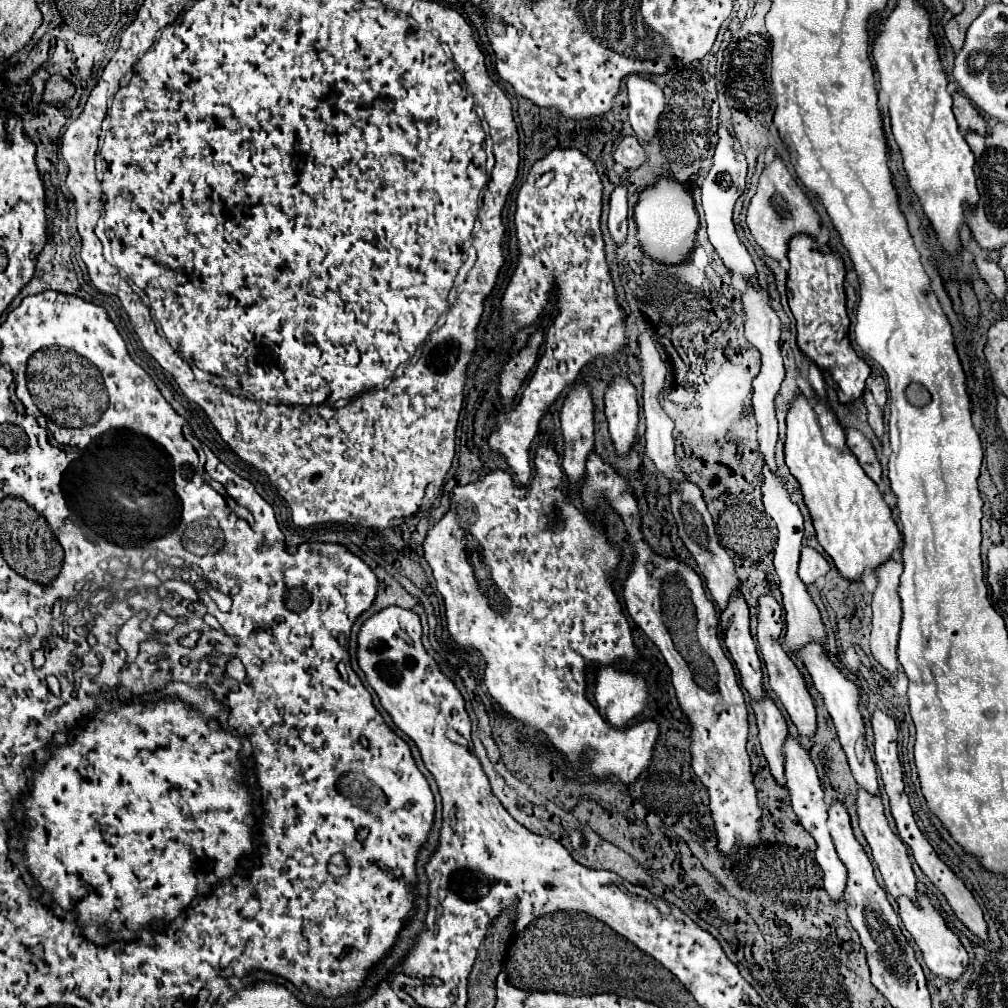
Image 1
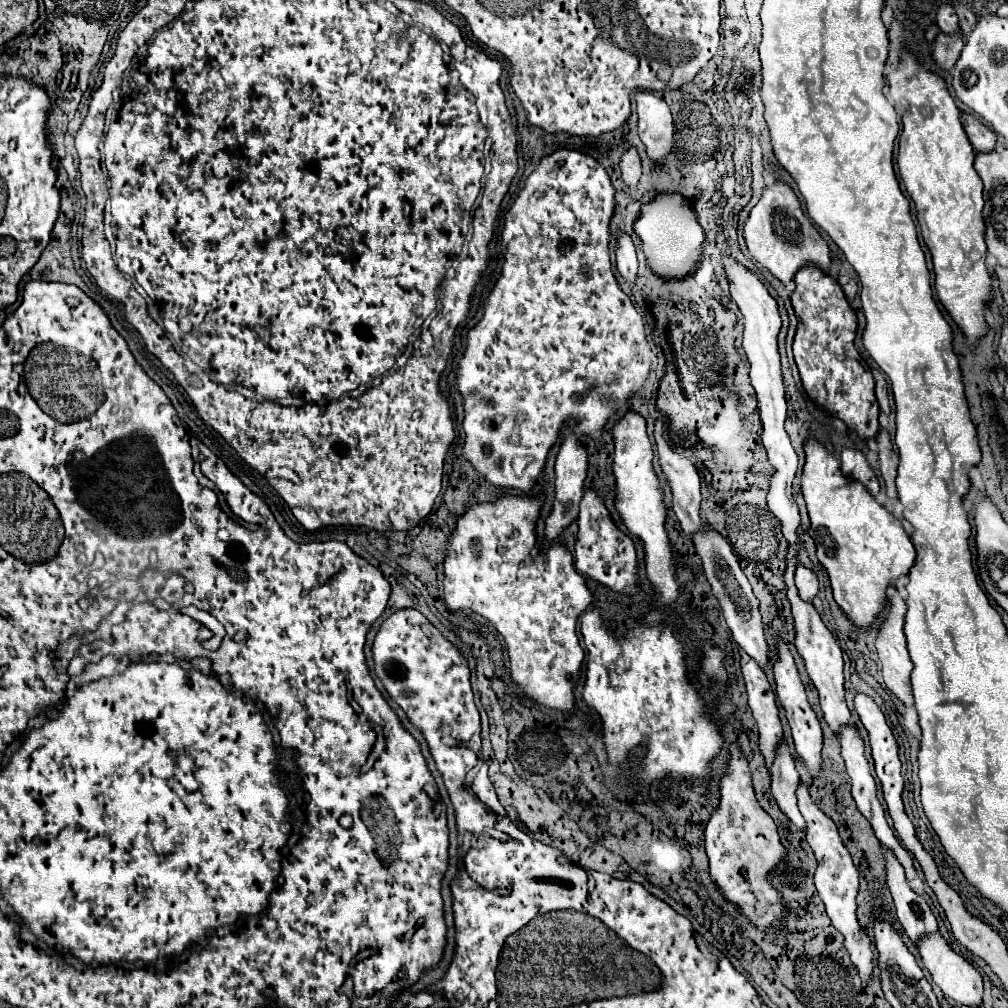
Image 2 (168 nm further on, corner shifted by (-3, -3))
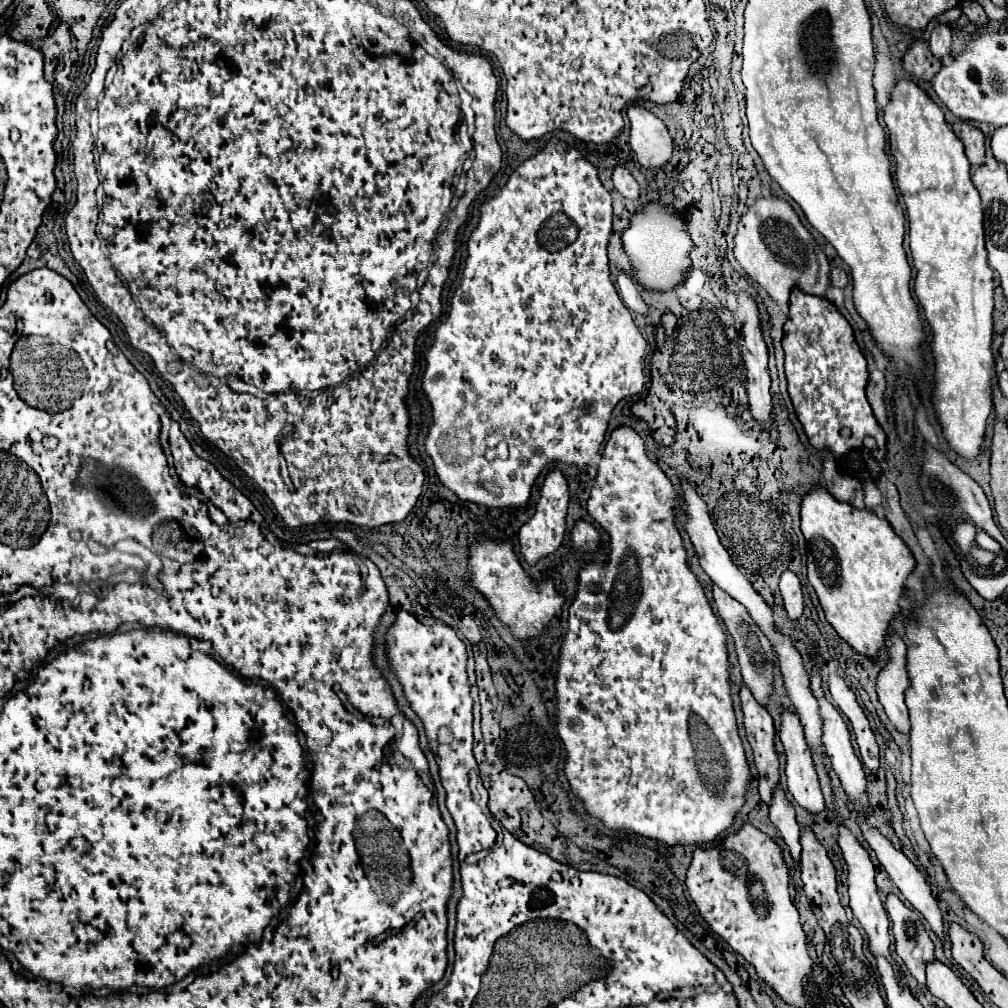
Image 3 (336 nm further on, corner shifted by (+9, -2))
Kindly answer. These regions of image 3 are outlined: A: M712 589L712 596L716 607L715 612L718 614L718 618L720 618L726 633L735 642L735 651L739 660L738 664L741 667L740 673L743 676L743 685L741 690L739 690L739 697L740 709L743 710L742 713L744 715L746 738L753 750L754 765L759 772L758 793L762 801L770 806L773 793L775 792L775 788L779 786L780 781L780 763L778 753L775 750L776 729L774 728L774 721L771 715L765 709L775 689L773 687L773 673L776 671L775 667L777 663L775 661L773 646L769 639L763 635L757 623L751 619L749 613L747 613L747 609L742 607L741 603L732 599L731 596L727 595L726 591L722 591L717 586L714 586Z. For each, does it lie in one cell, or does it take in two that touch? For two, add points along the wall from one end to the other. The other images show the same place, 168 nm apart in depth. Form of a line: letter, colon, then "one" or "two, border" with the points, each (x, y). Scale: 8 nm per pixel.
A: two, border (744, 683), (752, 696), (765, 707)

